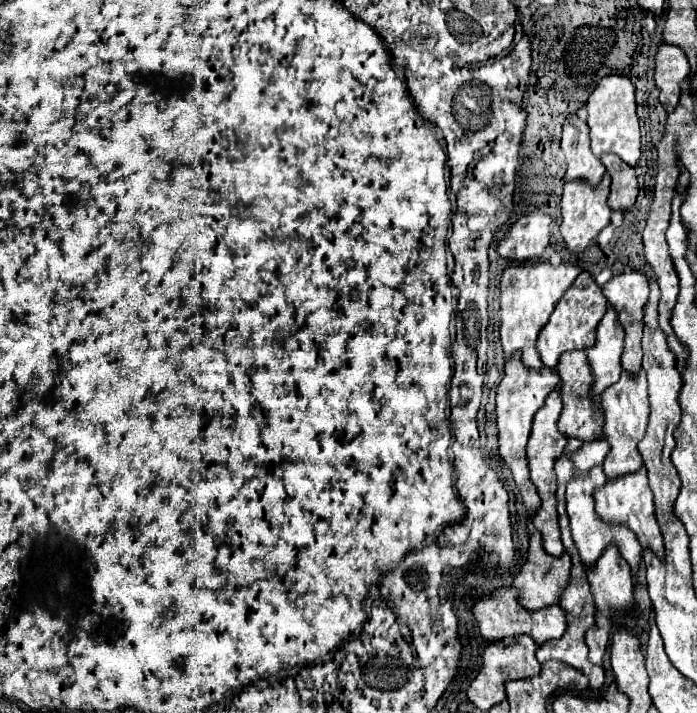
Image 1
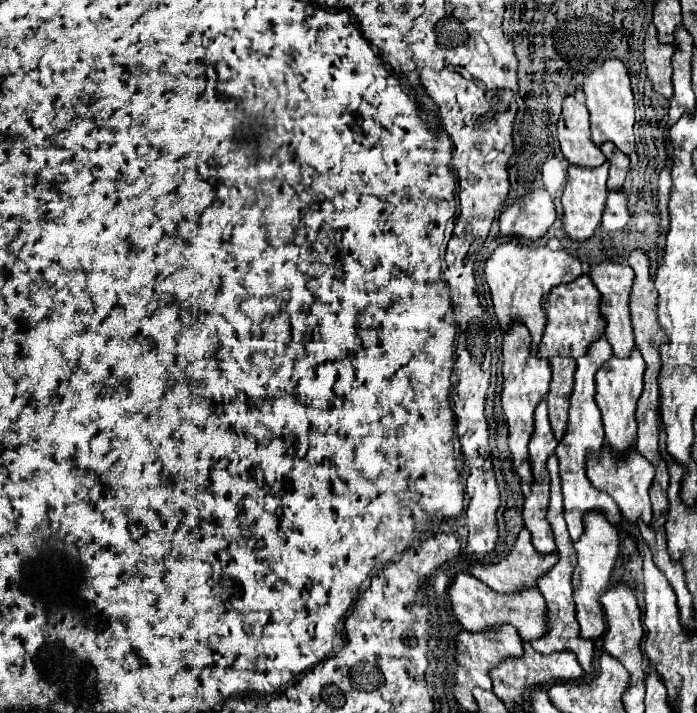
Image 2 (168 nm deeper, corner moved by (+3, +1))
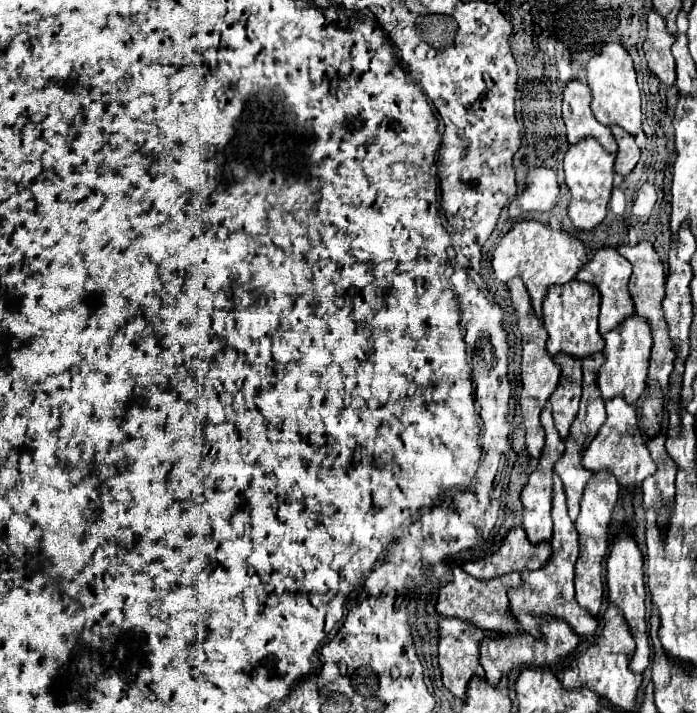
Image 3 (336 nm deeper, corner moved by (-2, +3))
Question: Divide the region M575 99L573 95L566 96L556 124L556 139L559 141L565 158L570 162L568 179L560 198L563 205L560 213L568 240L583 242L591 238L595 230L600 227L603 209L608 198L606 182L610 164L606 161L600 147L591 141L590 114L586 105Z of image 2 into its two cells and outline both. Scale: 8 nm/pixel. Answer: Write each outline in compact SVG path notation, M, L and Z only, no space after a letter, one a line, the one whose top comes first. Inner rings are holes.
M566 96L556 124L556 139L572 166L599 168L606 158L590 137L590 114L584 103Z
M605 161L599 168L580 168L569 165L568 179L560 198L561 205L563 205L560 210L563 217L562 224L569 241L583 242L588 240L600 227L603 209L608 198L606 182L609 171L608 161Z

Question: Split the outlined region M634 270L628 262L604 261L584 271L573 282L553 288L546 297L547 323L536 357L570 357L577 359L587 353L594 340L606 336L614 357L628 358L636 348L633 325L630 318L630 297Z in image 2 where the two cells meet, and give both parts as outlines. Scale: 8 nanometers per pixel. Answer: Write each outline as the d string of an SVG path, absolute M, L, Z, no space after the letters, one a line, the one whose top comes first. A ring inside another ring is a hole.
M604 261L598 266L587 270L591 281L601 293L601 313L607 321L604 336L606 336L614 353L614 357L628 358L632 349L636 348L633 325L630 318L630 297L633 288L634 270L628 262L616 263Z
M587 271L573 282L561 284L553 288L546 297L545 310L547 323L536 357L550 359L553 357L570 357L577 359L587 353L588 346L605 333L607 321L601 313L601 293Z

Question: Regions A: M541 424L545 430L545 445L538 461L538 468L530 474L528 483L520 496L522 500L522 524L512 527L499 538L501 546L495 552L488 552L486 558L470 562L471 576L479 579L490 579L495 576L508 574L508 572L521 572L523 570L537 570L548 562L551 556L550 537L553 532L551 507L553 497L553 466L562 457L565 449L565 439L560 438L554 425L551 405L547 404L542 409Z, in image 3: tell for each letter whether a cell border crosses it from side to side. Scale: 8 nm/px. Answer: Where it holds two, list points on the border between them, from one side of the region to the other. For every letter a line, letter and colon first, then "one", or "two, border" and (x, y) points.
A: two, border (521, 526), (526, 537), (532, 543), (548, 542)

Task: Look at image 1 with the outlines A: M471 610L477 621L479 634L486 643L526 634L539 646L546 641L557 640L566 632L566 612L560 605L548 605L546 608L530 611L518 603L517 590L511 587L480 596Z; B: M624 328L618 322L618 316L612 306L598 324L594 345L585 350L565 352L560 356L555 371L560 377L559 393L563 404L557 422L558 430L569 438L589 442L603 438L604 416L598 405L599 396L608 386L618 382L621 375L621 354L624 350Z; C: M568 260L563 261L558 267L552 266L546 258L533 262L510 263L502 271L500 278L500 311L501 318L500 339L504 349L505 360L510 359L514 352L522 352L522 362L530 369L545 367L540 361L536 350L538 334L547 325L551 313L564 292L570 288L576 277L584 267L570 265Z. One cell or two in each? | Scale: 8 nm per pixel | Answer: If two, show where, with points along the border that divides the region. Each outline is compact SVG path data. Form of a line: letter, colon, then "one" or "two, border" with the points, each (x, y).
A: one
B: two, border (585, 350), (587, 364), (592, 375), (588, 394), (591, 400), (597, 404)
C: one

